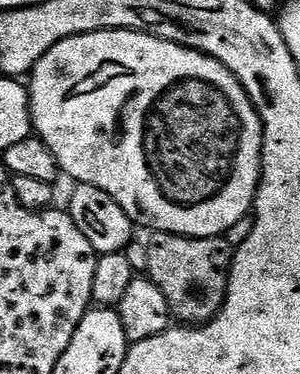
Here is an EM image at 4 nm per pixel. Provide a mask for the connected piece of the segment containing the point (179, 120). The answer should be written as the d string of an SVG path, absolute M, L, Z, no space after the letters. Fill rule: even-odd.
M91 31L85 35L75 35L69 39L58 41L58 45L54 45L49 51L36 62L36 67L30 72L30 80L27 84L29 109L32 114L33 132L48 146L49 153L56 159L57 165L65 176L76 179L77 184L85 183L86 185L94 185L94 189L102 189L102 193L110 193L110 197L114 197L114 201L118 201L118 205L122 205L122 209L132 219L133 224L137 228L153 227L151 230L156 233L165 235L185 235L191 239L215 239L217 237L227 236L228 231L234 225L245 222L253 214L256 205L256 190L260 187L260 170L262 169L262 149L264 148L264 126L258 117L258 113L254 109L254 105L250 101L250 97L246 93L246 89L242 89L242 85L234 77L234 73L230 73L230 69L226 69L226 65L222 65L214 57L203 55L201 51L195 51L189 47L183 47L177 43L171 43L165 39L159 39L157 35L150 35L147 31Z

